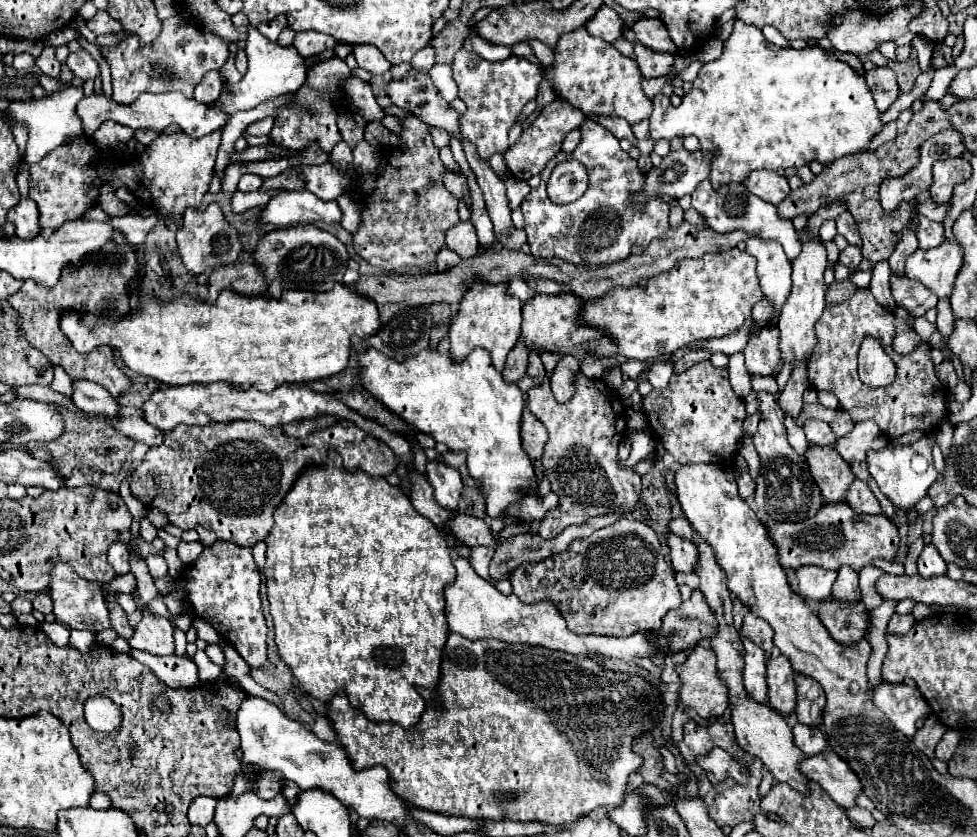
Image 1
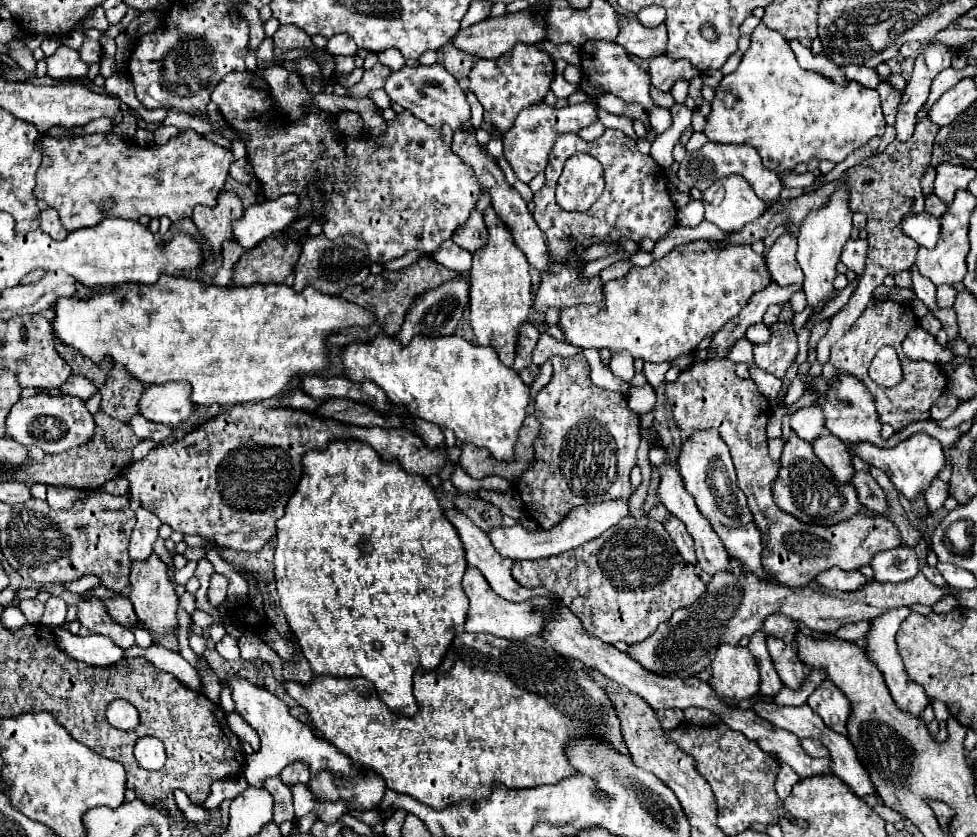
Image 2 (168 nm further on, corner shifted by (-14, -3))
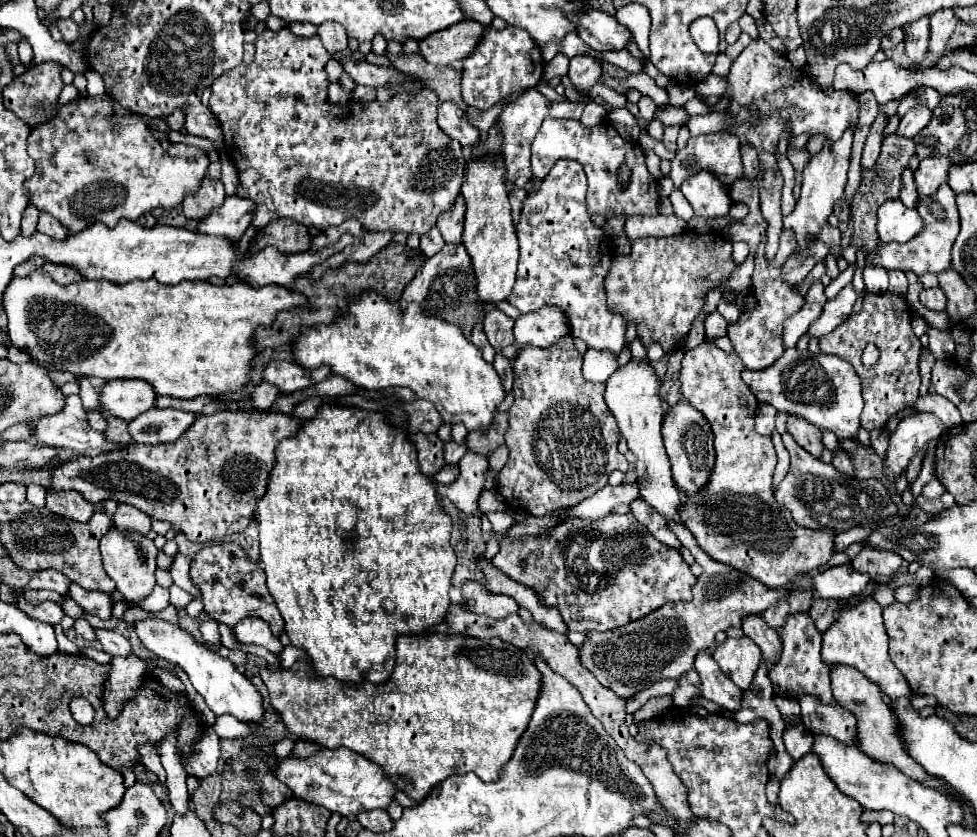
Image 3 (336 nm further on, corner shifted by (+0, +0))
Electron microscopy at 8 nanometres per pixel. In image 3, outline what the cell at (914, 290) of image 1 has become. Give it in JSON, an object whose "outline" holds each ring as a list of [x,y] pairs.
{"outline":[[[940,287],[924,289],[924,291],[920,293],[920,303],[922,303],[926,309],[932,309],[932,311],[946,311],[946,295],[942,293]]]}

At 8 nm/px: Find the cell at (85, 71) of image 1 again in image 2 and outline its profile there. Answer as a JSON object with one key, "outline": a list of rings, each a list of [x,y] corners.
{"outline":[[[84,40],[84,46],[80,48],[80,58],[86,62],[86,64],[94,64],[100,60],[100,54],[102,54],[102,46],[100,42],[96,40]]]}

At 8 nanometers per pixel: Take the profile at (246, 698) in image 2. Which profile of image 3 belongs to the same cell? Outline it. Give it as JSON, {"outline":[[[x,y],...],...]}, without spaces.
{"outline":[[[150,613],[146,619],[134,621],[134,631],[148,651],[152,651],[156,657],[170,661],[172,665],[178,665],[180,669],[186,671],[194,689],[206,699],[208,707],[214,713],[218,713],[218,715],[230,713],[238,721],[244,721],[244,723],[258,723],[262,719],[262,715],[264,715],[262,695],[256,691],[256,687],[230,663],[230,659],[220,657],[206,643],[196,641],[178,623],[158,619],[156,613]]]}

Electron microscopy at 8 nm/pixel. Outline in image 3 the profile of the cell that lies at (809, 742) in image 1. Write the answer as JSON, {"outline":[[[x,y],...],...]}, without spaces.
{"outline":[[[802,723],[788,725],[784,731],[784,745],[786,745],[786,751],[790,753],[790,757],[794,761],[798,761],[802,755],[812,751],[814,737],[810,737],[810,733],[806,733],[806,731],[808,729]]]}

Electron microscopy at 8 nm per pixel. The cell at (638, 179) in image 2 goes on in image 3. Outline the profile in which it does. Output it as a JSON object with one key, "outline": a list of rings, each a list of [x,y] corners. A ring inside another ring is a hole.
{"outline":[[[546,117],[532,143],[532,173],[534,173],[532,183],[540,183],[558,159],[574,159],[582,163],[588,177],[586,201],[590,213],[600,213],[604,217],[620,215],[620,213],[626,213],[628,217],[658,213],[658,199],[660,199],[658,183],[646,169],[642,147],[622,139],[610,121],[594,127],[584,127],[580,121]],[[622,163],[626,163],[632,171],[632,181],[626,187],[626,191],[622,191],[622,187],[618,185],[618,169]]]}

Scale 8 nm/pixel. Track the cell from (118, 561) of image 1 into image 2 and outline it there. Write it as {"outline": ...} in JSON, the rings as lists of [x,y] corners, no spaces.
{"outline":[[[146,508],[136,510],[136,526],[130,536],[130,546],[128,554],[132,560],[146,560],[152,554],[152,544],[158,538],[158,528],[160,528],[160,518]]]}

